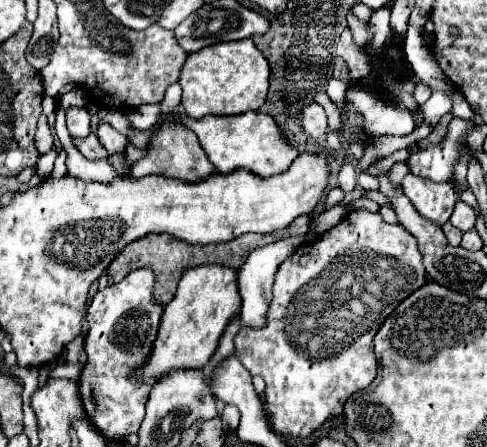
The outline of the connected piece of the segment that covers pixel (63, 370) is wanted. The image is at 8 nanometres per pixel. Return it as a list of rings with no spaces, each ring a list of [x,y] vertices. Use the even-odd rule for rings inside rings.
[[[62,363],[62,365],[56,365],[50,369],[48,373],[48,379],[58,379],[58,377],[66,377],[66,379],[72,379],[72,381],[78,381],[78,375],[80,375],[80,367],[78,365],[70,365],[70,363]]]

